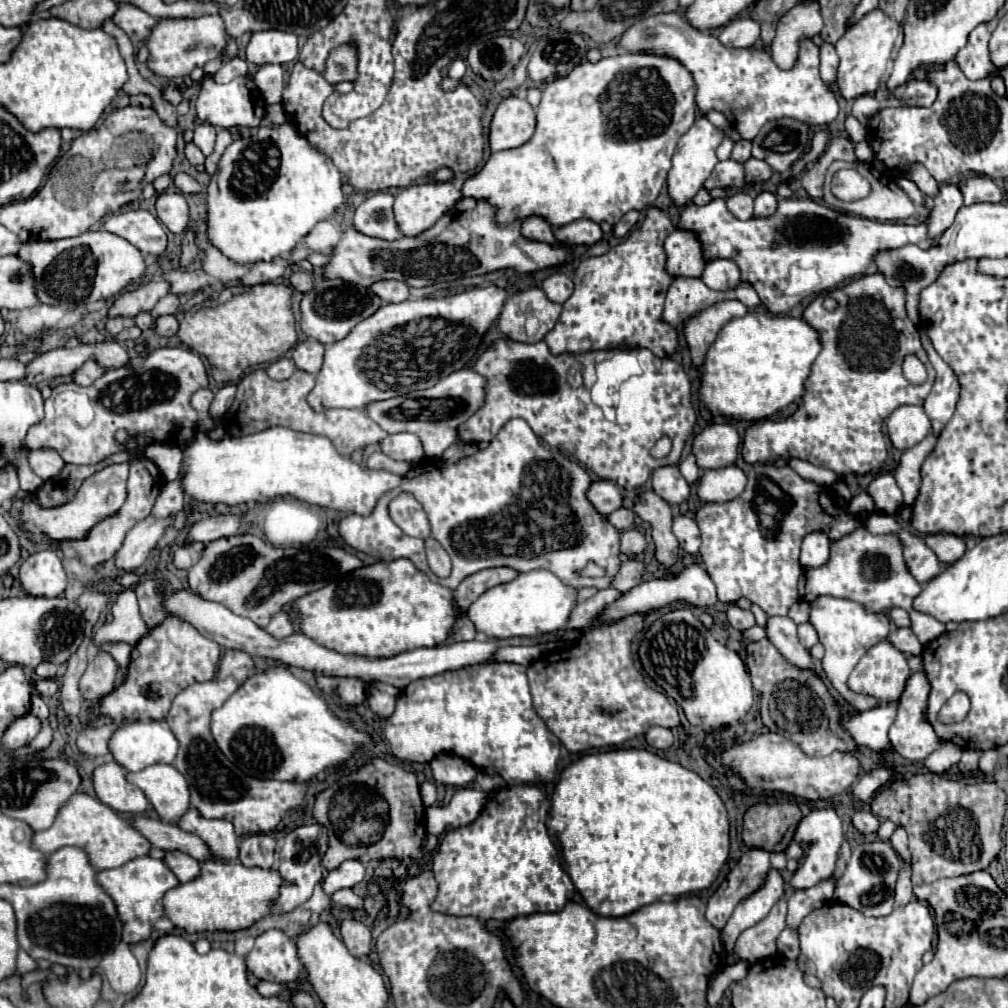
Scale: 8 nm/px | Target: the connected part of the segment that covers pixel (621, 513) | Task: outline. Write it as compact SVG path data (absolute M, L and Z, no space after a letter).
M619 508L615 510L613 514L607 516L607 520L617 528L617 530L629 530L633 528L633 520L635 520L635 514L627 508Z

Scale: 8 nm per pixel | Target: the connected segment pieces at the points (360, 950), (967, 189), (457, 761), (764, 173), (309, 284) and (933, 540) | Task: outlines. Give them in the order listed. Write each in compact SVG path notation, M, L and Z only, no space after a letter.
M343 920L341 922L341 940L353 956L367 956L371 952L371 932L365 924L357 920Z
M977 176L977 178L967 178L959 182L963 190L965 204L977 204L977 202L1001 202L1005 198L1005 192L987 176Z
M439 754L431 760L431 770L433 770L433 778L435 782L441 784L451 784L451 786L465 786L471 780L475 780L477 776L477 768L455 756L455 754Z
M749 158L743 166L745 166L747 182L763 182L763 180L769 180L771 174L773 174L773 168L765 160Z
M297 270L291 274L291 286L299 292L309 292L313 288L313 280L311 280L311 274L309 272L303 272L303 270Z
M931 534L931 536L925 536L925 544L937 554L941 564L957 562L963 556L965 548L967 548L965 540L959 538L959 536L953 536L953 534Z

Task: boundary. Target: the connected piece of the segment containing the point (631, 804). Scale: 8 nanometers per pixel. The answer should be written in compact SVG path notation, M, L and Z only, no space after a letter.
M615 750L615 752L603 752L603 754L587 754L587 756L579 758L577 762L573 762L571 766L567 766L561 772L561 778L553 792L551 814L549 814L547 826L561 846L561 856L567 864L565 870L571 876L575 888L581 892L587 906L595 914L611 916L611 918L621 918L621 916L633 914L639 908L657 902L665 894L667 896L683 896L693 890L709 888L715 882L715 878L719 876L719 870L723 868L723 864L727 862L727 856L729 856L729 816L727 816L725 804L719 798L719 794L705 780L701 780L695 772L683 768L681 764L659 758L657 754L645 752L645 750Z

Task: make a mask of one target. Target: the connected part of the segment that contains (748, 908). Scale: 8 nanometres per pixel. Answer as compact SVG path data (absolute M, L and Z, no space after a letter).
M771 868L771 874L767 874L767 882L763 884L763 890L759 890L759 894L751 894L751 898L745 898L735 908L733 916L721 930L721 940L725 944L725 950L733 952L737 936L743 930L761 922L781 896L783 896L783 878L775 868Z

